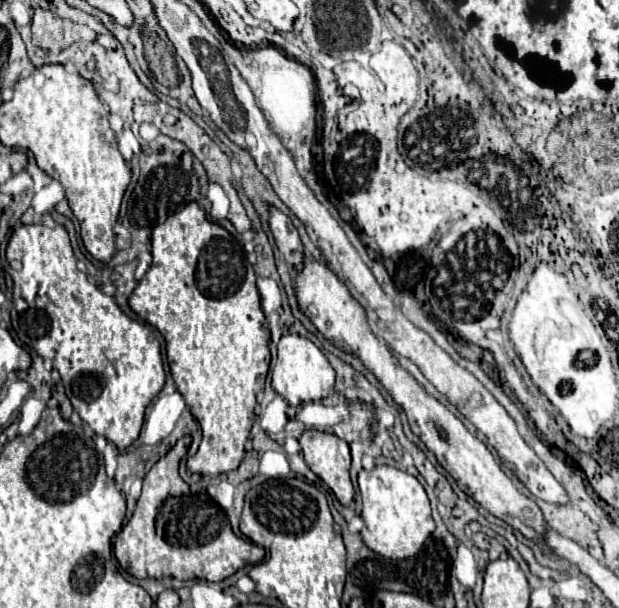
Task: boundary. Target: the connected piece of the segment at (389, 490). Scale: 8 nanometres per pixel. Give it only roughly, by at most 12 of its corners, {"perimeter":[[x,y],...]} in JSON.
{"perimeter":[[392,466],[358,474],[360,536],[390,560],[434,532],[424,486]]}

